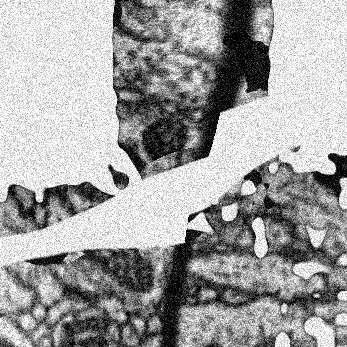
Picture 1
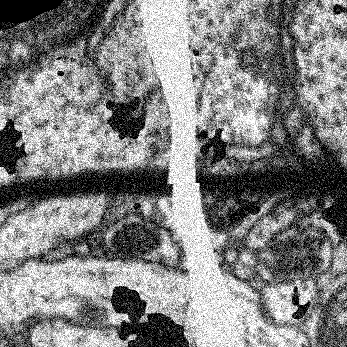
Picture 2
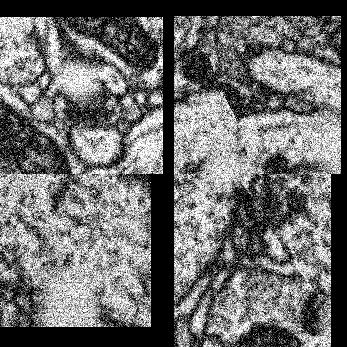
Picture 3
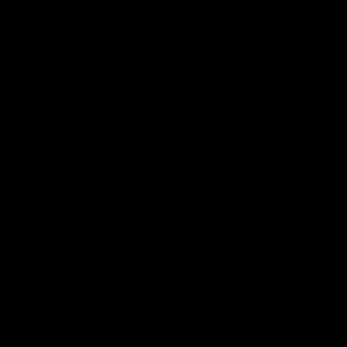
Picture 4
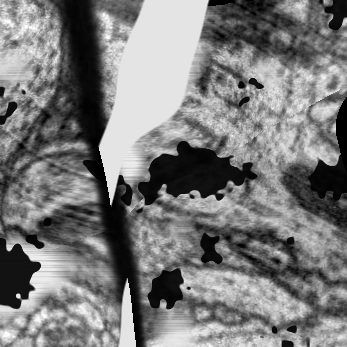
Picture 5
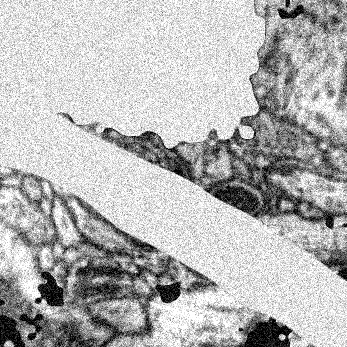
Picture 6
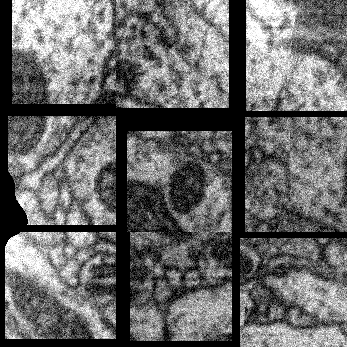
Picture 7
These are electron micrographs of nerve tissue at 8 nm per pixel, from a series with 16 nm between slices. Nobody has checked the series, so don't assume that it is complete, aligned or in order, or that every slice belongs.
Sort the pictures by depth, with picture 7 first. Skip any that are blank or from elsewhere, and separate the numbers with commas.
7, 6, 1, 5, 3, 2

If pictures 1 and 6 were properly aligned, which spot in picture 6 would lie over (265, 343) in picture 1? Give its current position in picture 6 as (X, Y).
(340, 256)

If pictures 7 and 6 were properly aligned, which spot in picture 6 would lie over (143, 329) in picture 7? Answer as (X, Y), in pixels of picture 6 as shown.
(127, 319)

